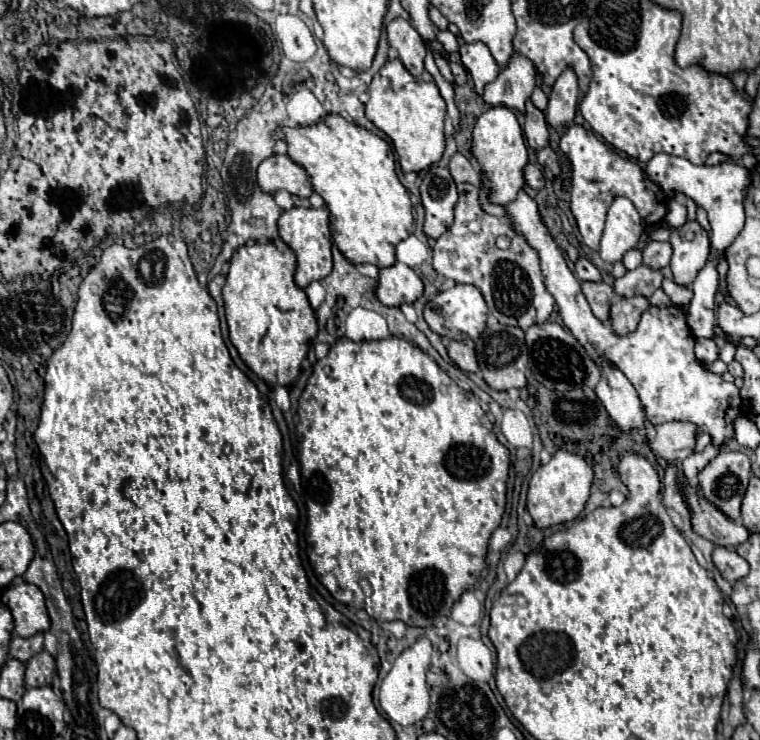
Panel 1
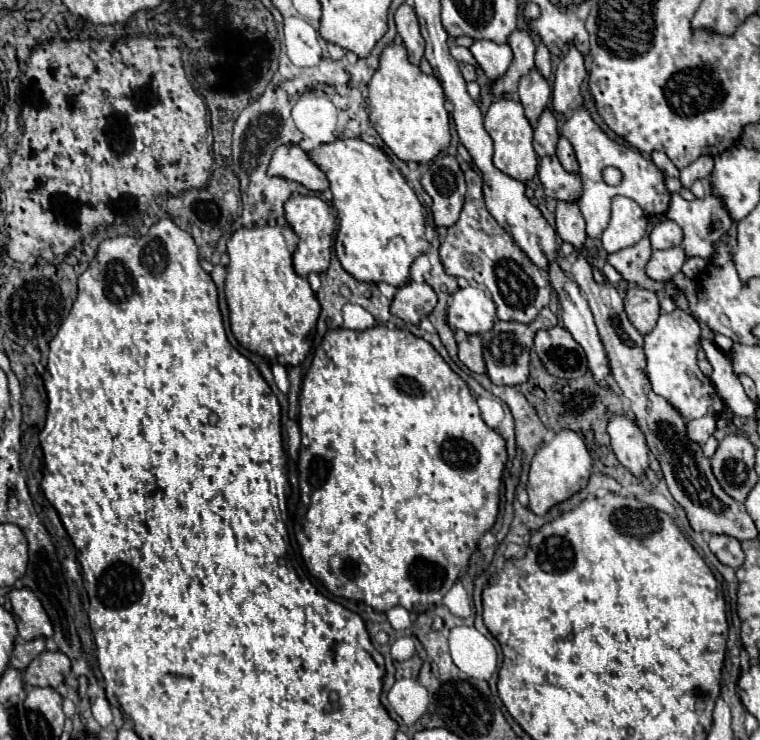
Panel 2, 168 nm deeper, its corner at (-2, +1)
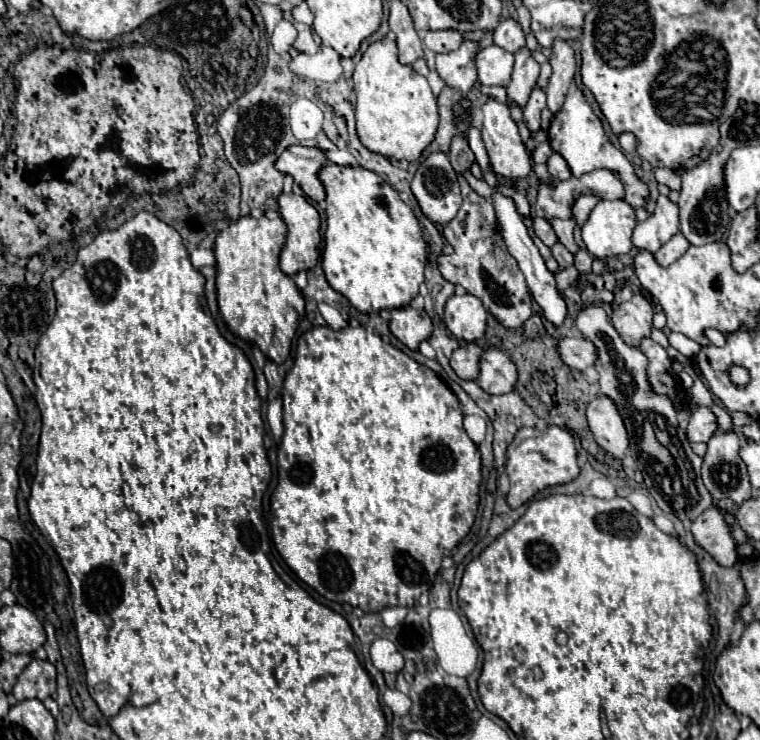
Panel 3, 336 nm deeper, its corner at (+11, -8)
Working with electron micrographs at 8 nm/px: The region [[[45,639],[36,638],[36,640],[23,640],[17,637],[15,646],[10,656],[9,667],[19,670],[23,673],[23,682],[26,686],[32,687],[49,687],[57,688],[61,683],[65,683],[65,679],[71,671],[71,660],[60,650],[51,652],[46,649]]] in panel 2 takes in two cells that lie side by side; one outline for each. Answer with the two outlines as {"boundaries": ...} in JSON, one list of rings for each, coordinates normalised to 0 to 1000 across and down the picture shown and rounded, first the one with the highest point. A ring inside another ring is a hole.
{"boundaries":[[[[22,861],[16,885],[13,886],[12,901],[32,909],[34,903],[42,896],[42,892],[46,892],[47,886],[51,886],[54,881],[62,878],[58,868],[59,864],[57,862],[36,866]]],[[[58,878],[34,903],[30,922],[34,927],[75,930],[93,907],[93,892],[79,878]]]]}

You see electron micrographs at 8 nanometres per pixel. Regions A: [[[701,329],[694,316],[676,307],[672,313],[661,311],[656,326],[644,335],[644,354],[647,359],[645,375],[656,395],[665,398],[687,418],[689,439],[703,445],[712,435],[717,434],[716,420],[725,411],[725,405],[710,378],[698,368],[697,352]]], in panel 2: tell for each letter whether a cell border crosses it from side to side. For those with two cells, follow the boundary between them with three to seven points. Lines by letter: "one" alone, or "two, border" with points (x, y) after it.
A: two, border (715, 417), (713, 415), (704, 415), (687, 419)

